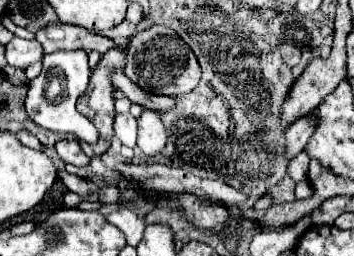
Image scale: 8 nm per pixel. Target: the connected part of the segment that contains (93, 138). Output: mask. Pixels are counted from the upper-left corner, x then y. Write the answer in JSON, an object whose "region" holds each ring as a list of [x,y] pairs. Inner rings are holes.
{"region":[[[60,50],[60,52],[44,54],[42,62],[44,62],[44,68],[42,68],[40,76],[36,76],[28,84],[28,94],[26,94],[26,100],[24,100],[28,116],[38,126],[42,126],[46,130],[68,132],[68,134],[78,136],[78,140],[82,140],[82,142],[96,144],[98,142],[96,126],[86,116],[76,112],[76,98],[86,90],[86,84],[88,84],[88,78],[90,78],[88,54],[84,50],[72,50],[72,52]]]}

